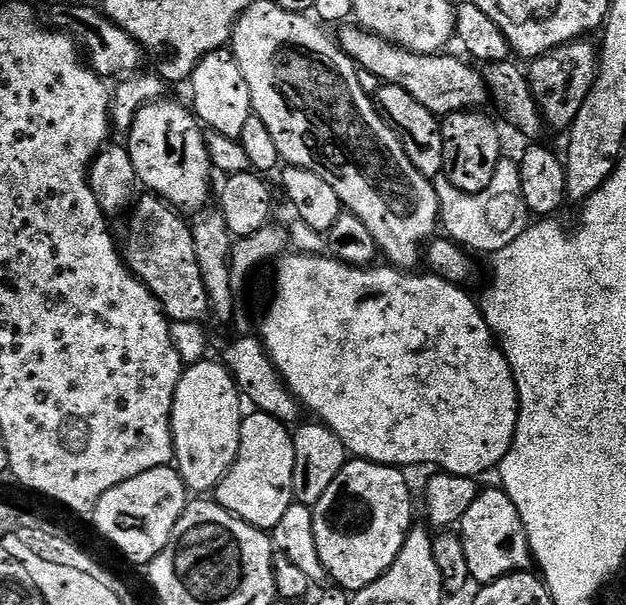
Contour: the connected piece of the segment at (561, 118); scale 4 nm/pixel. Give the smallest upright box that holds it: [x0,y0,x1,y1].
[527,38,599,133]

